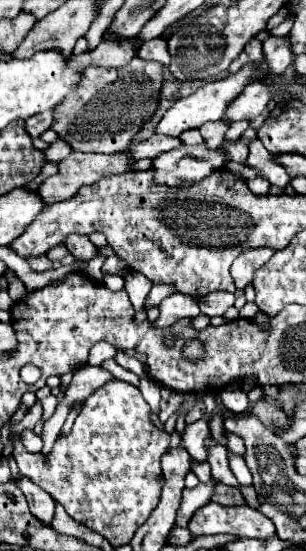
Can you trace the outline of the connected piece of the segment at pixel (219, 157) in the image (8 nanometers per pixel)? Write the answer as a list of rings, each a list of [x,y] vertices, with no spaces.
[[[249,127],[245,131],[245,135],[237,143],[231,143],[227,147],[227,153],[225,151],[219,151],[219,149],[217,151],[209,151],[205,147],[205,143],[195,145],[195,147],[187,147],[187,145],[175,147],[175,149],[159,155],[157,159],[153,159],[153,163],[151,163],[151,169],[153,169],[153,185],[165,185],[165,187],[171,187],[171,189],[187,189],[193,183],[201,181],[203,177],[211,175],[213,171],[221,169],[227,161],[235,161],[235,163],[245,165],[245,161],[247,161],[247,143],[251,139],[255,139],[255,137],[257,137],[257,131]]]

